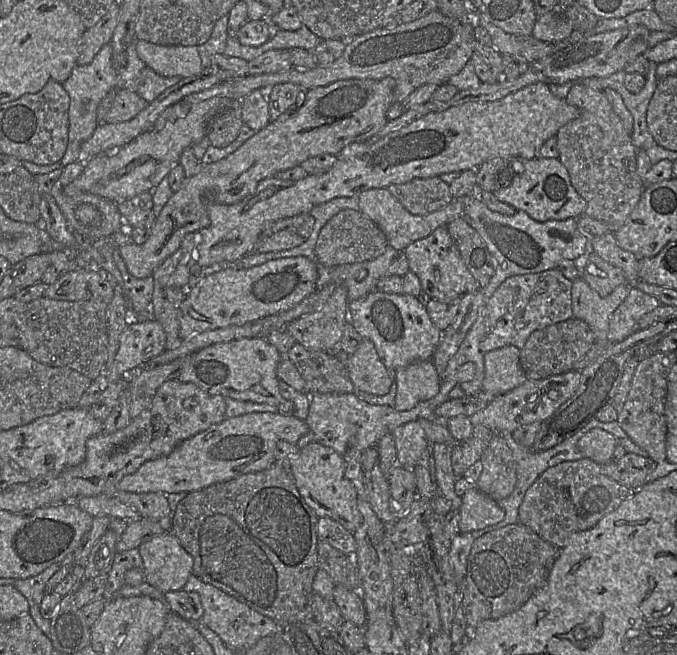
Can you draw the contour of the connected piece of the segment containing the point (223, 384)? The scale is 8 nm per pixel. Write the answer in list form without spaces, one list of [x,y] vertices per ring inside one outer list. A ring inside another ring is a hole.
[[[242,338],[230,342],[217,343],[185,356],[177,379],[185,383],[194,383],[209,395],[222,395],[225,398],[240,401],[268,403],[277,406],[280,414],[292,415],[294,403],[284,399],[279,392],[277,366],[282,357],[277,348],[271,345],[265,338]]]

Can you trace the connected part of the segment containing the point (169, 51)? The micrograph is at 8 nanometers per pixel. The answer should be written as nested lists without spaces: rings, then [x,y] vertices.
[[[138,39],[136,50],[139,58],[156,73],[164,77],[180,76],[182,79],[199,75],[203,71],[197,46],[160,45]]]

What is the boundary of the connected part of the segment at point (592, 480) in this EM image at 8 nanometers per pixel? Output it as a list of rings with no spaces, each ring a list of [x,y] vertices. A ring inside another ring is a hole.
[[[592,460],[562,462],[547,469],[528,489],[519,507],[519,523],[546,542],[563,549],[573,534],[593,528],[634,491],[605,476],[600,465]]]

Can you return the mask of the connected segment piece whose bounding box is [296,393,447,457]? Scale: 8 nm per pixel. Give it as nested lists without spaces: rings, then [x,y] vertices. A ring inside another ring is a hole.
[[[315,393],[310,395],[310,405],[306,423],[309,426],[307,434],[298,442],[298,450],[307,444],[316,442],[332,448],[339,455],[344,455],[351,450],[364,451],[370,447],[376,447],[377,443],[385,435],[408,422],[426,419],[433,423],[444,424],[443,419],[436,414],[437,408],[424,407],[423,402],[418,403],[409,411],[397,411],[388,405],[373,405],[359,399],[355,393]]]

